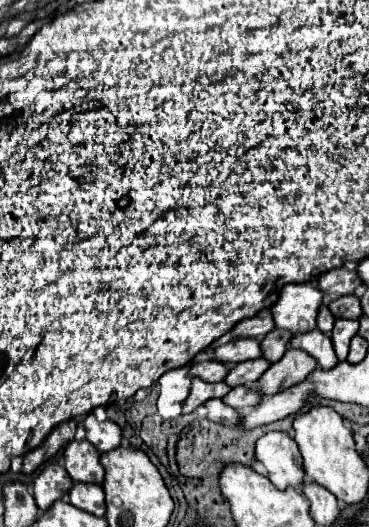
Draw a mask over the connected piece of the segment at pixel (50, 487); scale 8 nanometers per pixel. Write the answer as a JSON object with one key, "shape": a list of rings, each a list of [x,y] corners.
{"shape":[[[48,463],[34,479],[34,499],[36,505],[46,511],[52,507],[54,501],[66,499],[68,491],[72,489],[72,481],[64,467],[58,463]]]}

